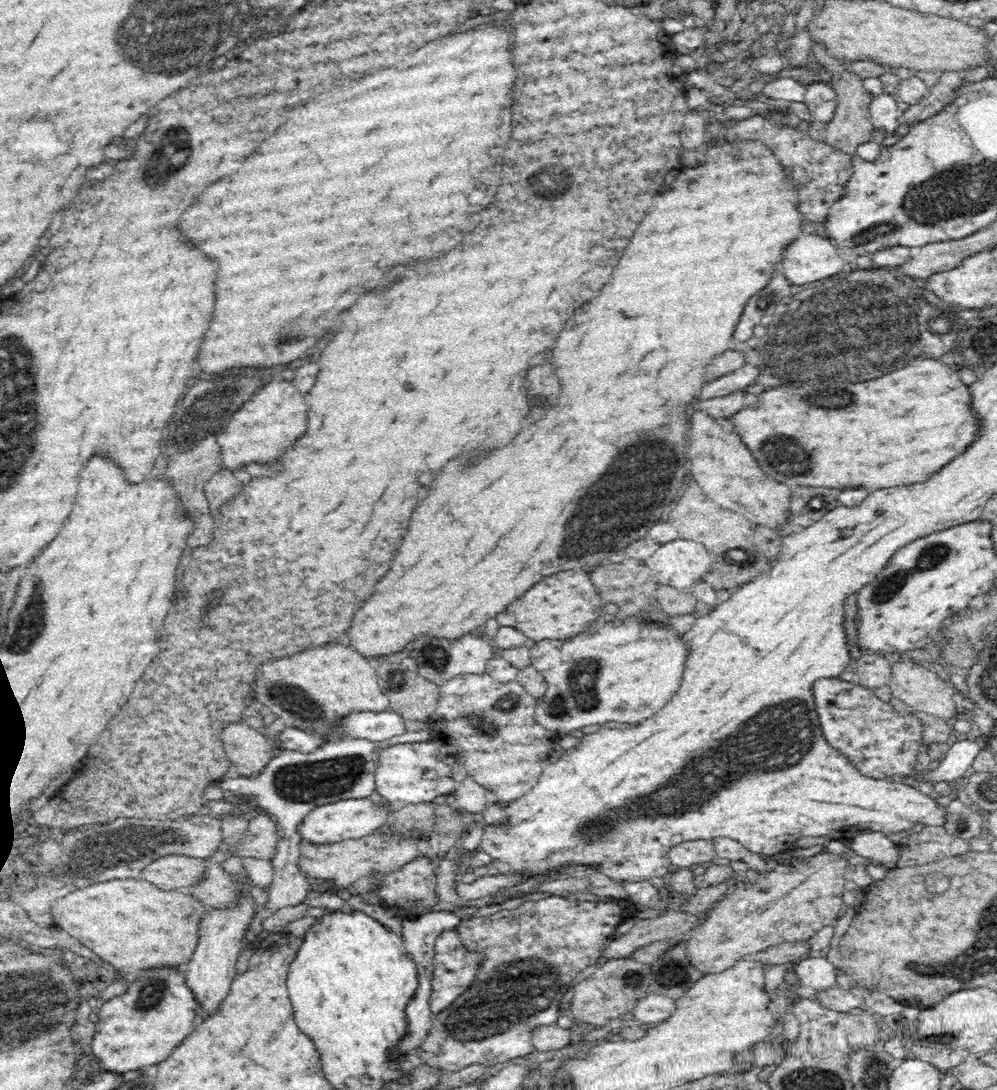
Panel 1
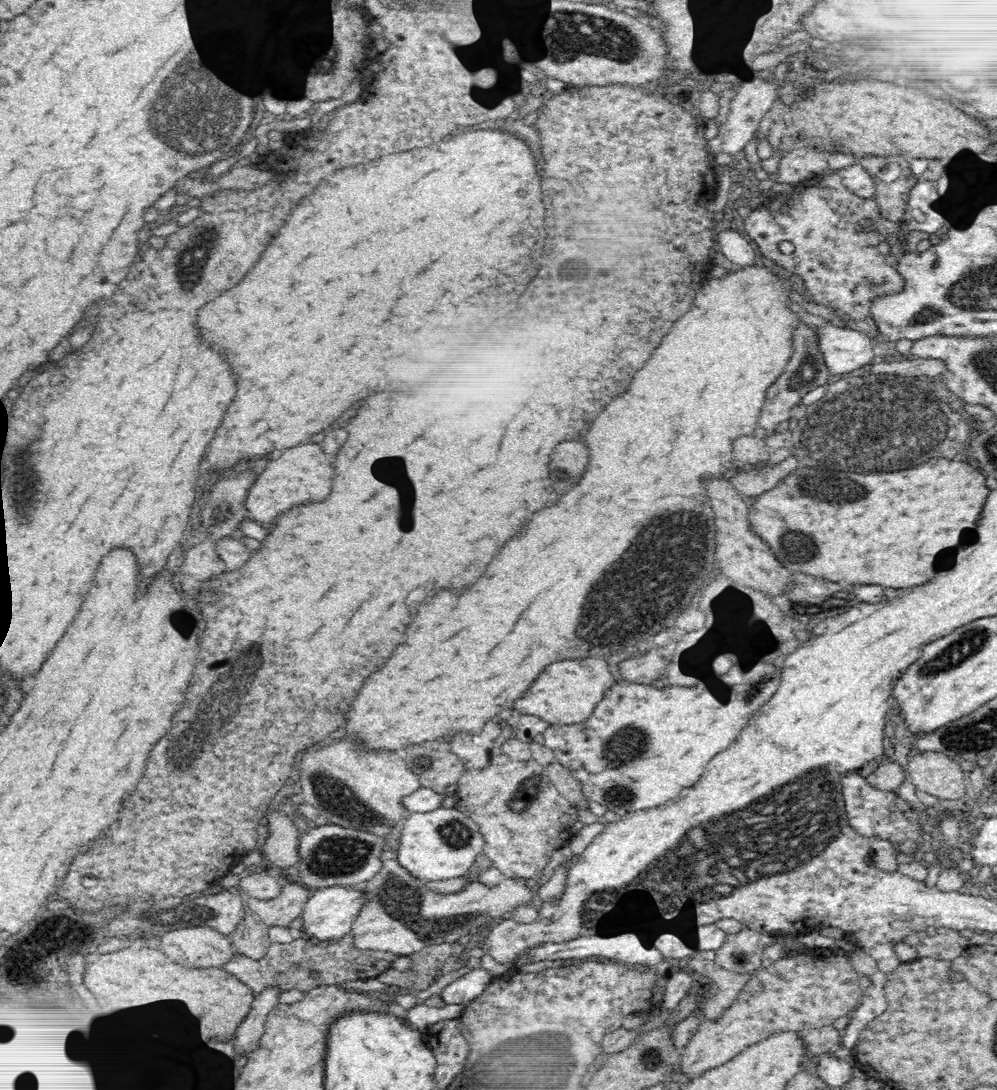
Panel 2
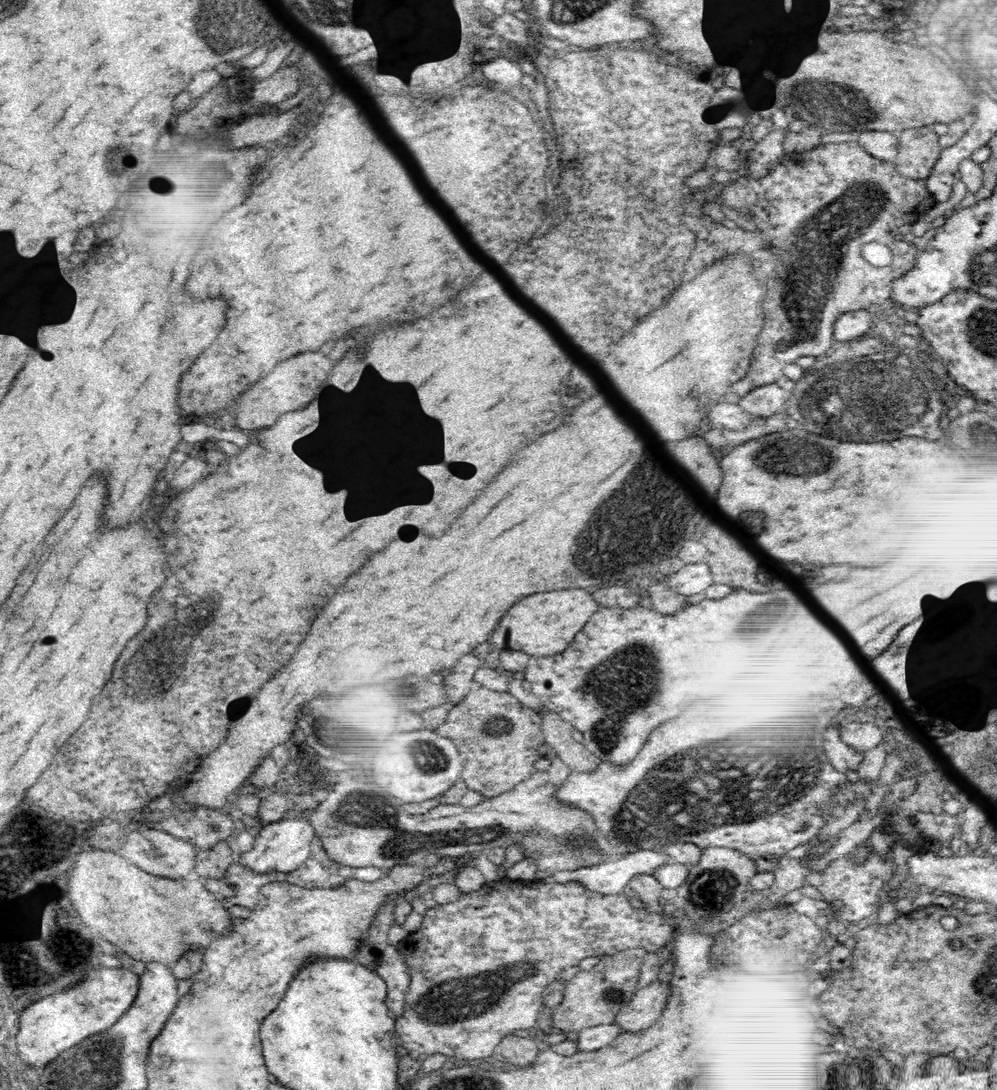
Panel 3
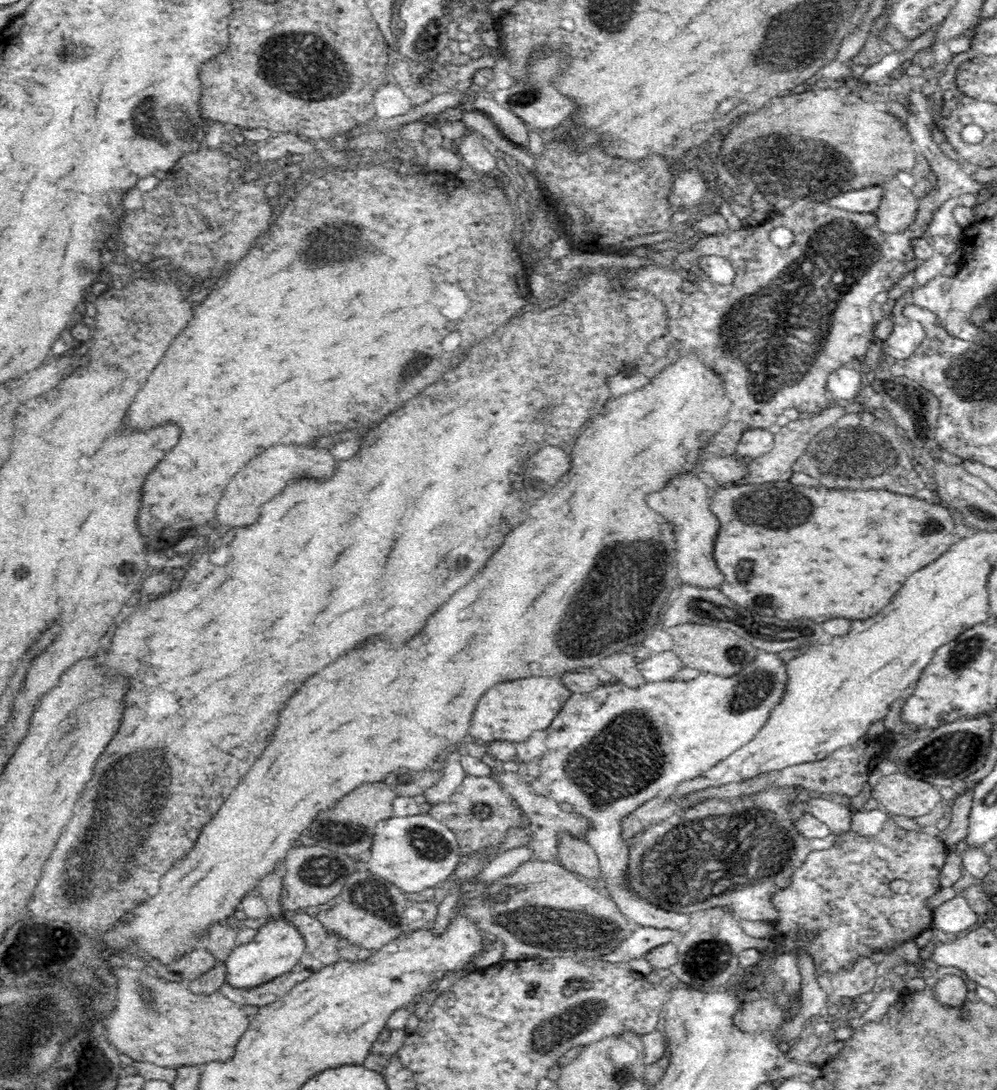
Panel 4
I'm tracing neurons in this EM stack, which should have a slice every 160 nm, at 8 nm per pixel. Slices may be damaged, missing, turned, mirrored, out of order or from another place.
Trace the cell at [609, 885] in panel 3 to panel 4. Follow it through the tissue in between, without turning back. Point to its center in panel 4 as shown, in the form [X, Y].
[642, 940]

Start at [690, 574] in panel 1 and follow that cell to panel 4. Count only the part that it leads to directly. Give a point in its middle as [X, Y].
[662, 666]

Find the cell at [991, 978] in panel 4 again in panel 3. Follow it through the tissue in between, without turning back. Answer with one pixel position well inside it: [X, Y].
[995, 879]

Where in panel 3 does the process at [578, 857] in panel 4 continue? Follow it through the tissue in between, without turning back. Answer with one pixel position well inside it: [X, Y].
[558, 736]

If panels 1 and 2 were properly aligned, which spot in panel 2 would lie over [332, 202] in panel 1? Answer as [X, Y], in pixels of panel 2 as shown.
[368, 277]

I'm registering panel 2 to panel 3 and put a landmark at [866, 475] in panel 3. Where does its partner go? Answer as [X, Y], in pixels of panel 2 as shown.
[882, 502]

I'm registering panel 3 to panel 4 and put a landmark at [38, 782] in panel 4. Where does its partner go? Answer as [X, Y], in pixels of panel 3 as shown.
[46, 676]

